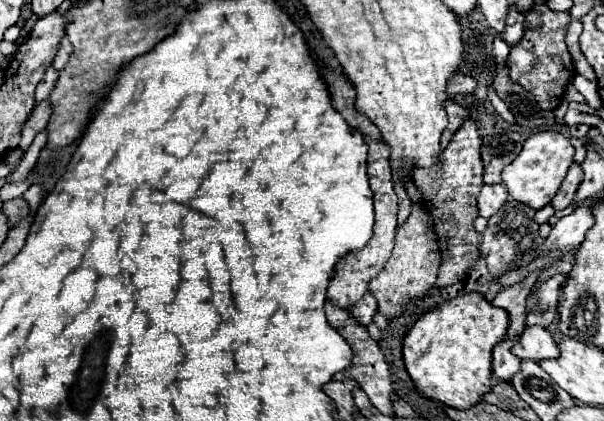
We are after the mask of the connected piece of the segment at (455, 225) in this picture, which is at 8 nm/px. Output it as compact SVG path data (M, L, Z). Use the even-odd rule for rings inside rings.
M469 118L469 122L465 122L465 126L457 130L457 134L453 134L449 146L439 154L439 164L429 170L415 168L411 176L413 184L423 192L423 198L429 198L427 208L433 216L435 232L439 238L443 260L435 282L437 286L455 284L479 260L477 246L481 244L481 234L473 228L473 222L479 216L477 196L483 188L483 164L479 156L479 146L481 136L477 132L475 122Z

